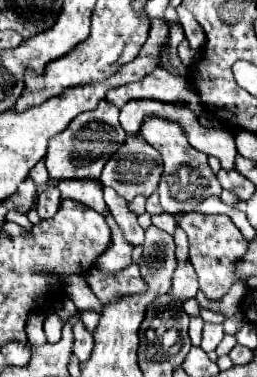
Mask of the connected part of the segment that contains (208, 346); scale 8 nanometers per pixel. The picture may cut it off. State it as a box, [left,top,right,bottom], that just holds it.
[201,324,225,352]

